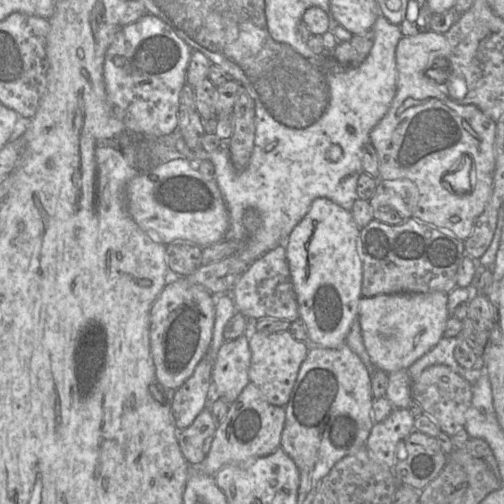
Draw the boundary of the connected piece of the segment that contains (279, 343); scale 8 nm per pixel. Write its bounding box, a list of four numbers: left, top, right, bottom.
[249,330,310,407]

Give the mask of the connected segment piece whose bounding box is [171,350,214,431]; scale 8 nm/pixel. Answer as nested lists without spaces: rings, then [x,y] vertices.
[[[207,354],[196,365],[192,375],[175,391],[172,399],[173,421],[180,431],[192,424],[206,409],[206,400],[212,391],[214,359]]]

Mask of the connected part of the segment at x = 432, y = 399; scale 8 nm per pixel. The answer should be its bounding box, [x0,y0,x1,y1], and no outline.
[411,364,472,436]

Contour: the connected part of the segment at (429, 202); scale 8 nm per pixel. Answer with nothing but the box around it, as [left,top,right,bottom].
[369,31,496,241]

